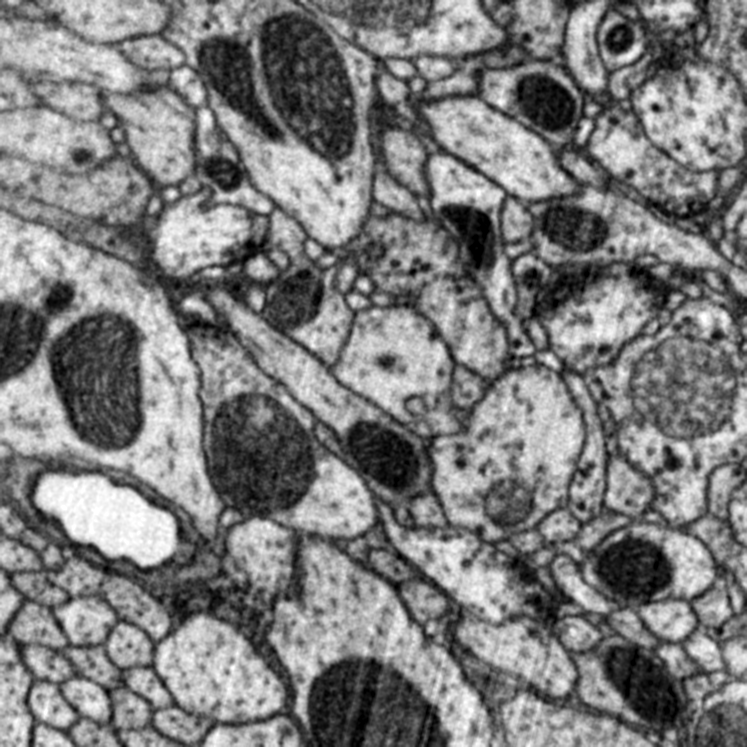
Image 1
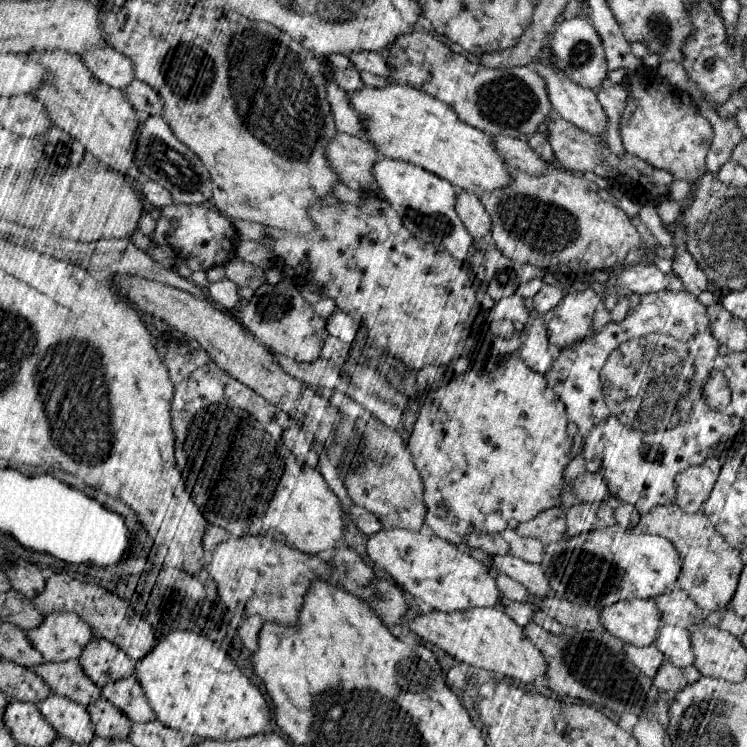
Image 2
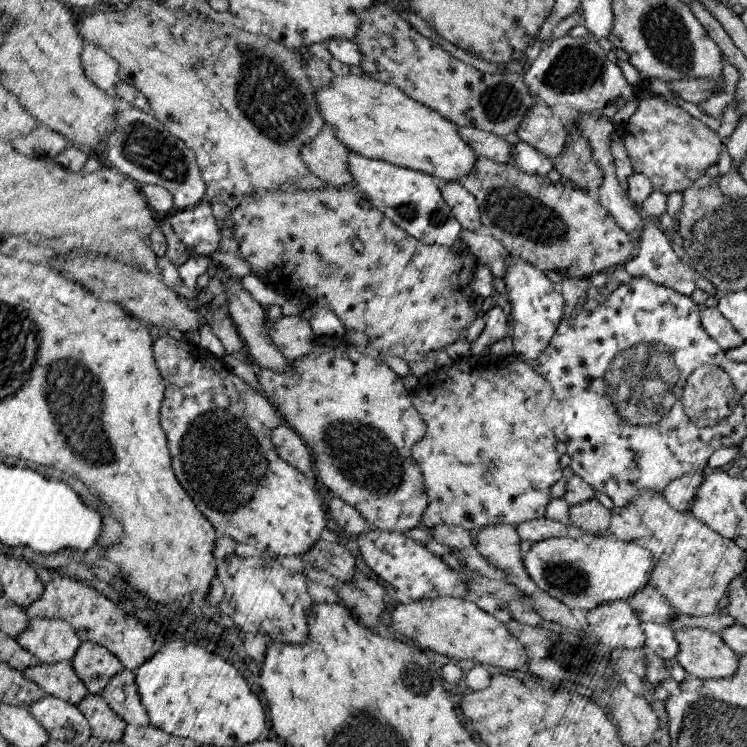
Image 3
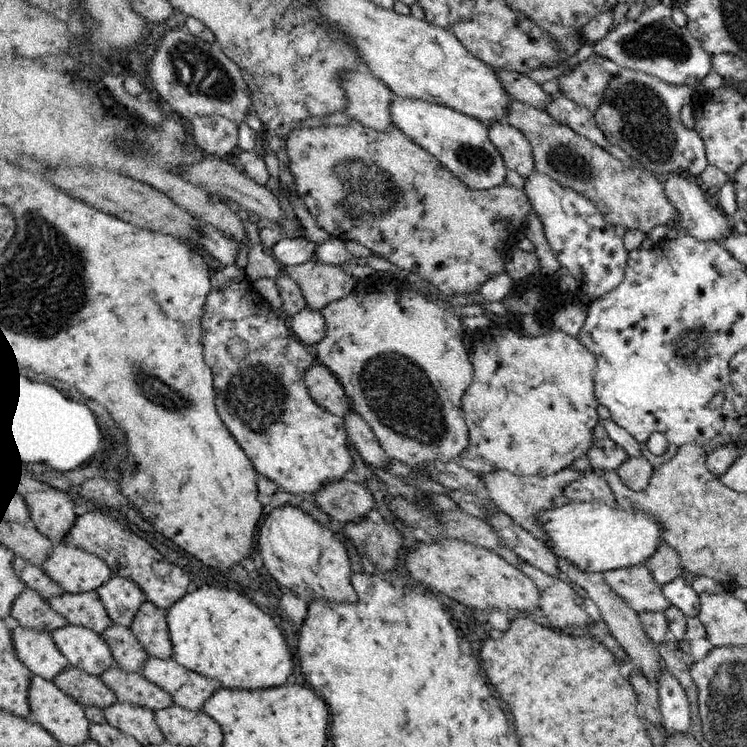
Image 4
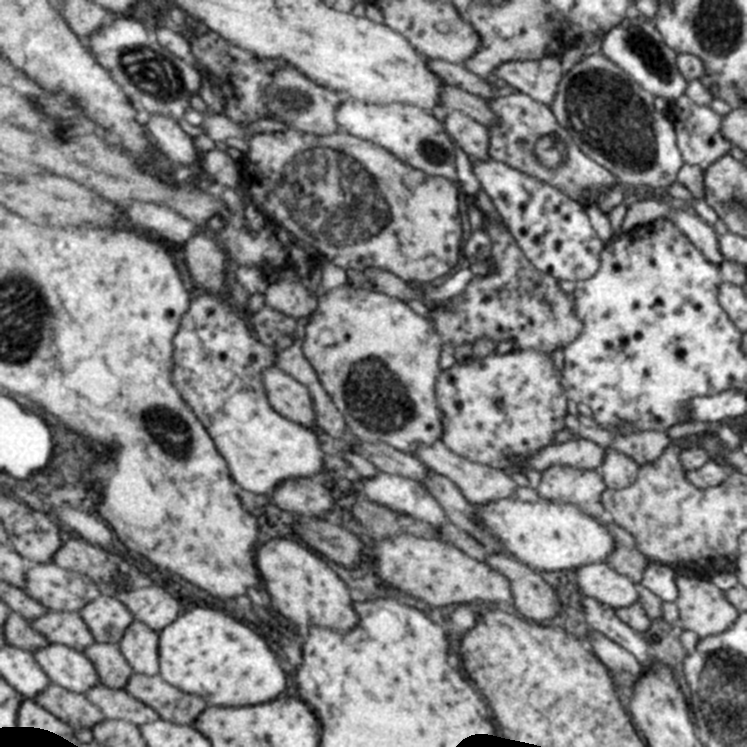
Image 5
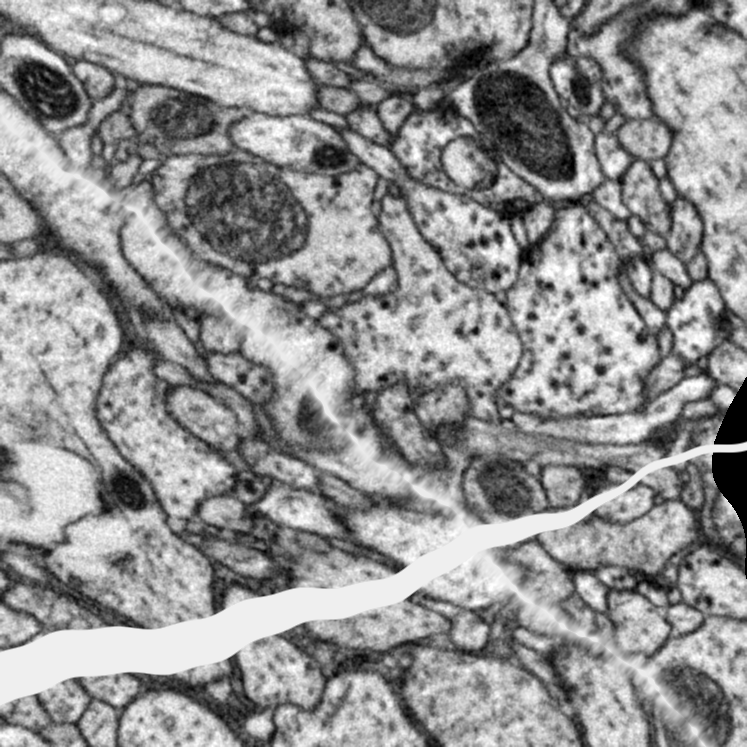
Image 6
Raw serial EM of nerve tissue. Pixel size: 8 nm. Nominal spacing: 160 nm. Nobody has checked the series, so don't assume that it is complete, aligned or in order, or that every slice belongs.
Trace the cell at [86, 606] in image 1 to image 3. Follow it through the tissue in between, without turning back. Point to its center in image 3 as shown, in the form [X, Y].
[55, 641]

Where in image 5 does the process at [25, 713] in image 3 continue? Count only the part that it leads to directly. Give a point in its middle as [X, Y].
[20, 667]

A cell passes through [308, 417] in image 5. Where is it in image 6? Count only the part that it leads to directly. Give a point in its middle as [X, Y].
[212, 422]

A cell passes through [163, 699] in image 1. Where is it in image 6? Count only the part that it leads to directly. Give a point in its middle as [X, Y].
[102, 725]

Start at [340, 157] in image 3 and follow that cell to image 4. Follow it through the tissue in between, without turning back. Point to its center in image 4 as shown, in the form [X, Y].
[370, 100]

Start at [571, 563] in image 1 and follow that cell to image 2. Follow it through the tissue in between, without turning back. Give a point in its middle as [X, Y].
[531, 575]

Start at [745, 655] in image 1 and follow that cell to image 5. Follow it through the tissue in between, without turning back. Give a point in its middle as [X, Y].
[704, 609]

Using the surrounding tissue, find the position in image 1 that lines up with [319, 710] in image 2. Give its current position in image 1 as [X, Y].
[334, 703]

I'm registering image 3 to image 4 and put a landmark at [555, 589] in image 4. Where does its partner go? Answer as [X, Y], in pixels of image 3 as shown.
[521, 631]

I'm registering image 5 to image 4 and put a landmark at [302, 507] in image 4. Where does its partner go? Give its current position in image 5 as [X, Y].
[287, 516]

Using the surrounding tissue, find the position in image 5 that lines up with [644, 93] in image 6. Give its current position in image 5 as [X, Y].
[730, 92]

